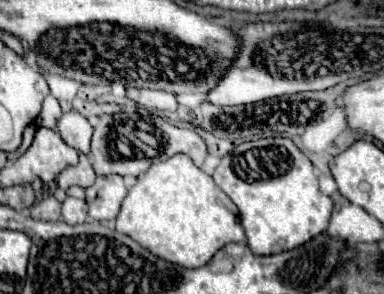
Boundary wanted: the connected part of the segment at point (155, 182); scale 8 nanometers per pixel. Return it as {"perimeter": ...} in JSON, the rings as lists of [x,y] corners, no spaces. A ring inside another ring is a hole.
{"perimeter":[[[174,154],[150,166],[122,202],[116,230],[182,268],[200,268],[222,246],[246,240],[232,200],[186,154]]]}

